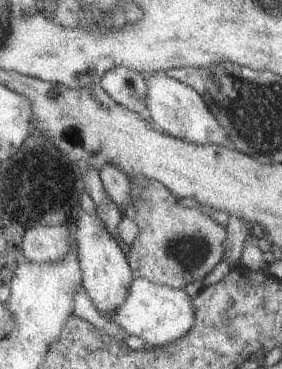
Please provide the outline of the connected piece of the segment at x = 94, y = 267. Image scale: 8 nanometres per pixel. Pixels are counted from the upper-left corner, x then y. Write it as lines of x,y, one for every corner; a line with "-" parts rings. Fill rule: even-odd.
85,211
79,214
75,233
78,244
78,257
82,272
82,286
89,295
95,308
102,314
113,314
128,297
132,283
133,270
122,248
105,228
104,222
96,215
89,216

